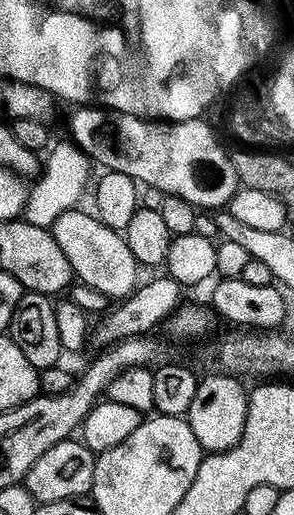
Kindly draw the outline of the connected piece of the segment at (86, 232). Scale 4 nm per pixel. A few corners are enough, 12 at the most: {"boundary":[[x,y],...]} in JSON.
{"boundary":[[74,208],[51,233],[74,277],[109,300],[138,287],[124,237]]}

